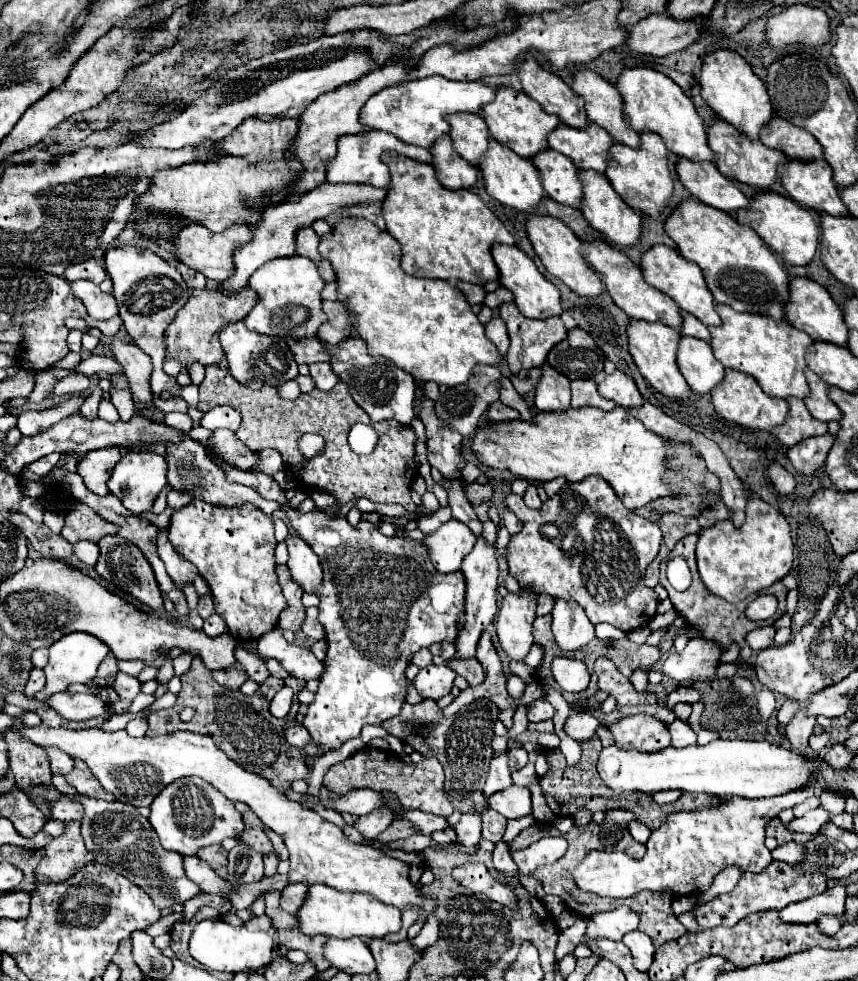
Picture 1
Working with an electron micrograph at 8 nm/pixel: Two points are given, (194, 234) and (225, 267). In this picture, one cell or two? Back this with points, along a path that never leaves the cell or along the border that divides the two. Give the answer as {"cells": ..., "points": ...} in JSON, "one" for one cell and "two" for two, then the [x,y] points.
{"cells":"one","points":[[212,250]]}

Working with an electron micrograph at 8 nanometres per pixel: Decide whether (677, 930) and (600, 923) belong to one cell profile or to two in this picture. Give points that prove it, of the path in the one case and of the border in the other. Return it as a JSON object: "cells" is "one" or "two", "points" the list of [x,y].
{"cells":"two","points":[[627,903],[632,910],[635,910],[640,915],[640,923],[638,929]]}

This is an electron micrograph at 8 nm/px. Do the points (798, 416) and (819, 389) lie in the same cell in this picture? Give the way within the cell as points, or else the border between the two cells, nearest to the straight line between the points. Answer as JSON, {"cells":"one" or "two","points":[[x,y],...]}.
{"cells":"two","points":[[804,399],[804,402],[806,403],[806,406],[808,407],[810,414],[812,414],[814,418],[817,418],[822,422],[828,423]]}

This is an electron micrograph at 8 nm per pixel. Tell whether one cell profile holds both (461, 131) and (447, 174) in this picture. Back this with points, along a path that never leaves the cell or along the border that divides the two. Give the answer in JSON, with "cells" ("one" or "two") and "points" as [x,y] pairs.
{"cells":"two","points":[[449,135],[453,140],[457,155],[462,156],[472,166],[479,167]]}

